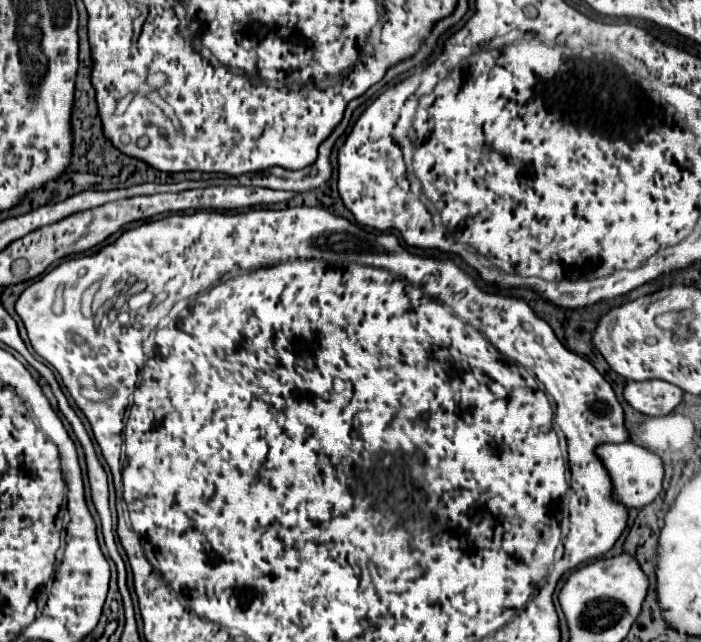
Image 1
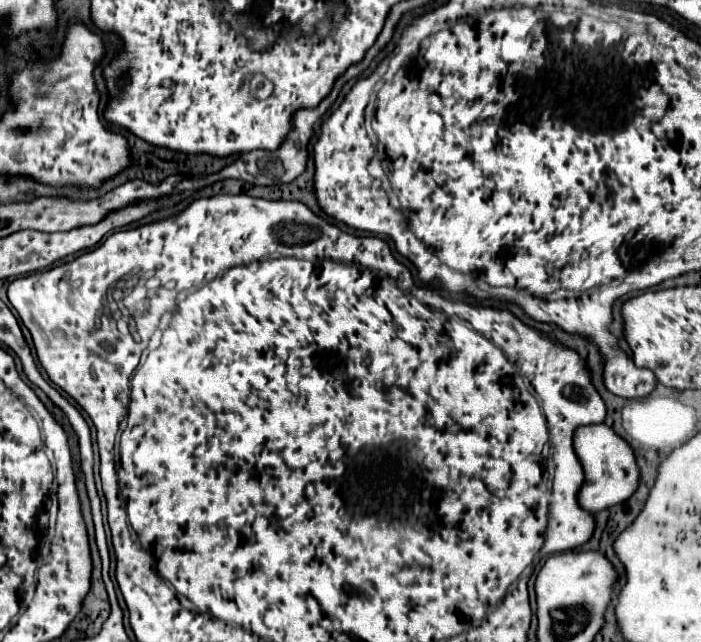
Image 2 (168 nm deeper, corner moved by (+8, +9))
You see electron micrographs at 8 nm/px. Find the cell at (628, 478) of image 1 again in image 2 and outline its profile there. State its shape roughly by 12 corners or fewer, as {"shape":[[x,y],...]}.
{"shape":[[608,425],[580,427],[578,501],[598,513],[638,489],[632,447]]}

